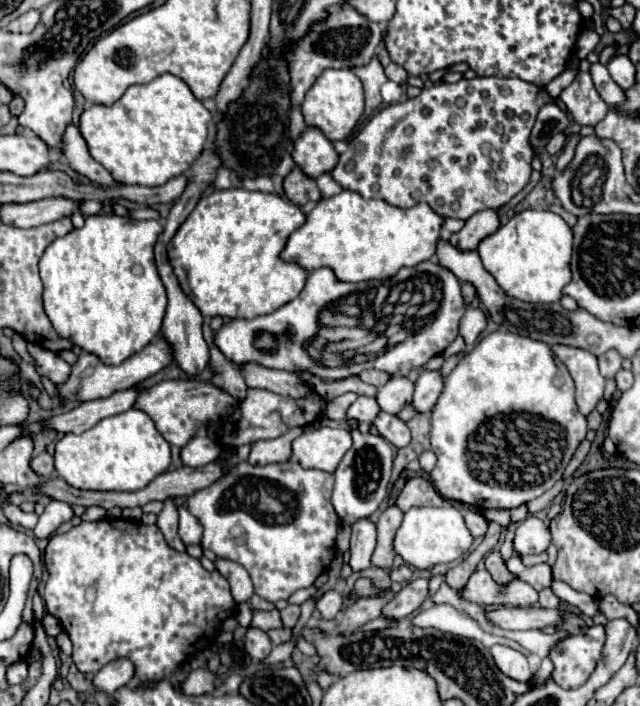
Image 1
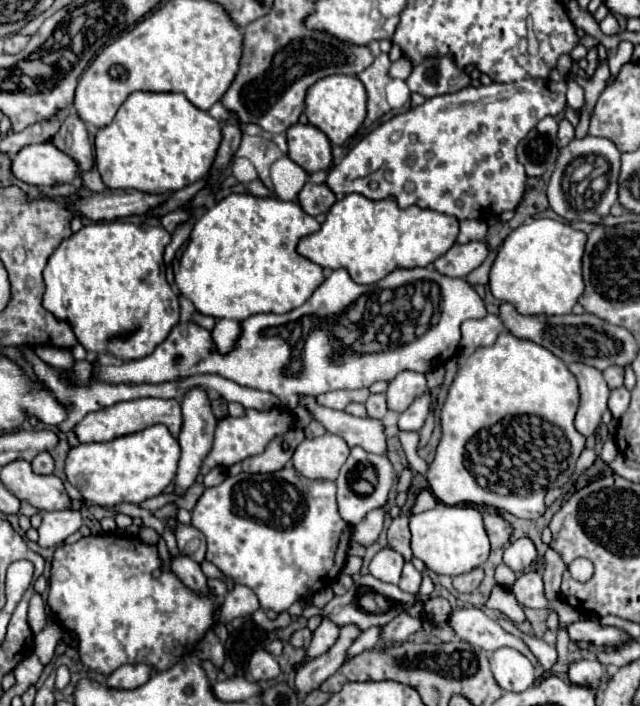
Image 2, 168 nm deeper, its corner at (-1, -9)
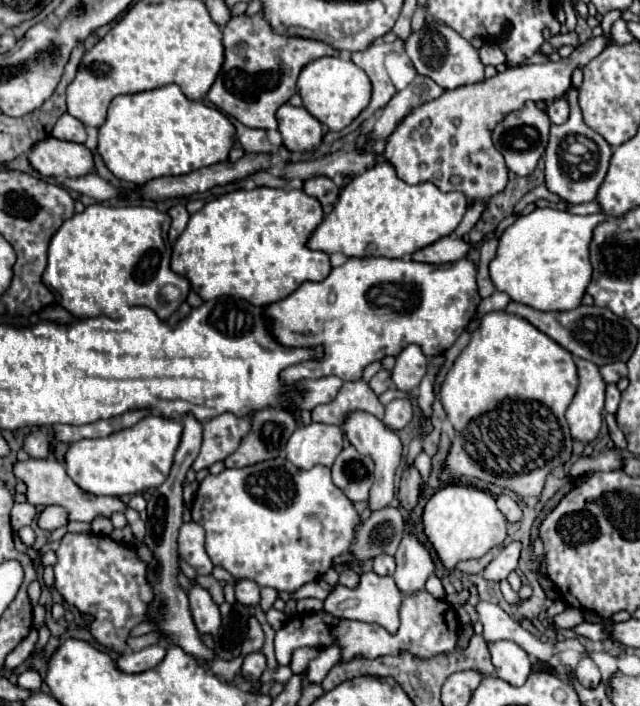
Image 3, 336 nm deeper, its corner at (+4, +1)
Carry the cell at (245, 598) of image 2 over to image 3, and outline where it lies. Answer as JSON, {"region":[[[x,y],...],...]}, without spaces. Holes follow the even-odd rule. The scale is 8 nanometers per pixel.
{"region":[[[250,579],[238,581],[236,583],[236,601],[242,605],[256,607],[260,603],[260,587]]]}

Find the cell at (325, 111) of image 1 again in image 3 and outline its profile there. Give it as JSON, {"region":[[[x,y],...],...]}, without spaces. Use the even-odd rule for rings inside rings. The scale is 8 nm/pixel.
{"region":[[[322,57],[310,61],[298,77],[298,93],[304,101],[304,107],[330,131],[342,131],[348,127],[362,109],[368,107],[372,85],[368,75],[354,65],[350,59],[342,57]]]}

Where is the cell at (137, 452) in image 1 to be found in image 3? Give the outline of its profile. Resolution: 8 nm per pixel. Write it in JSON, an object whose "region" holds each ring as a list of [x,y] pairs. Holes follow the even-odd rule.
{"region":[[[146,415],[142,421],[138,421],[136,425],[116,431],[108,437],[102,439],[82,439],[78,443],[72,443],[68,453],[66,453],[66,471],[70,475],[70,479],[86,493],[90,495],[134,495],[134,493],[142,493],[150,487],[160,487],[174,463],[174,453],[180,445],[180,437],[182,437],[182,423],[180,421],[164,421],[164,417],[156,417],[156,415]]]}

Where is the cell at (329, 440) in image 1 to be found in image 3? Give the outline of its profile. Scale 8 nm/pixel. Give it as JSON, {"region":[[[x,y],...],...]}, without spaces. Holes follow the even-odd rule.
{"region":[[[312,423],[298,427],[286,445],[286,459],[298,469],[312,469],[314,465],[330,467],[342,451],[342,429],[326,423]]]}

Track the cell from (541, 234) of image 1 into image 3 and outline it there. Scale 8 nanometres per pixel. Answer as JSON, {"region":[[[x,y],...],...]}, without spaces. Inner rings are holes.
{"region":[[[536,209],[526,217],[518,217],[500,237],[498,253],[490,263],[492,283],[498,291],[508,293],[512,301],[540,311],[576,309],[592,279],[592,229],[604,219],[604,213],[572,215],[558,209]]]}

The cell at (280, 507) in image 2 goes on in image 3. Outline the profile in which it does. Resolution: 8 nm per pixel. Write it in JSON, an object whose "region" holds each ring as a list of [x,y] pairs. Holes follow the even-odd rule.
{"region":[[[276,457],[276,459],[268,459],[268,461],[250,465],[250,467],[244,467],[244,469],[224,469],[218,475],[208,475],[200,483],[200,489],[198,489],[196,497],[194,497],[194,503],[192,503],[192,519],[206,531],[206,553],[212,559],[214,565],[230,571],[236,579],[252,579],[260,587],[272,587],[276,591],[288,591],[288,593],[300,589],[302,585],[306,585],[306,583],[310,583],[314,579],[320,579],[332,567],[332,559],[336,559],[336,557],[340,557],[342,553],[348,551],[350,543],[354,541],[354,527],[360,523],[360,515],[354,509],[352,501],[332,483],[330,469],[328,467],[316,465],[310,471],[302,471],[296,465],[292,465],[286,457],[282,457],[282,459]]]}

